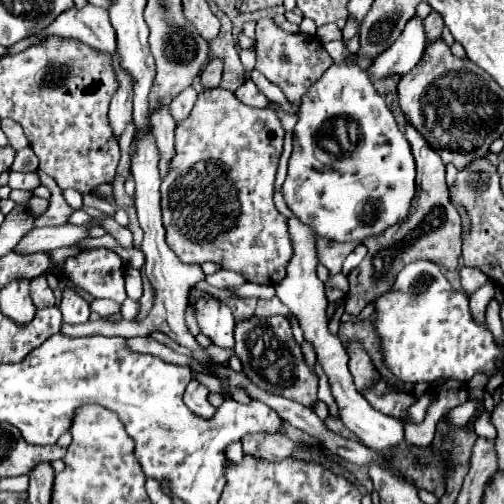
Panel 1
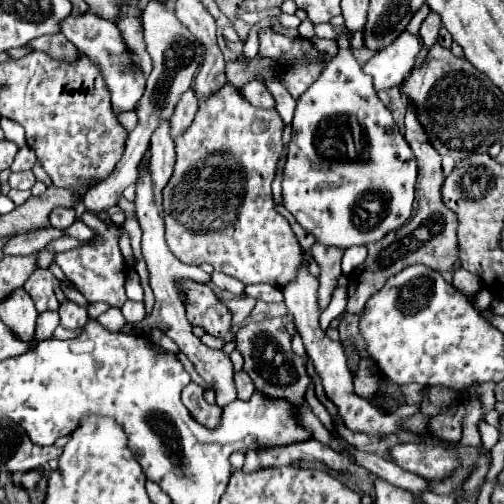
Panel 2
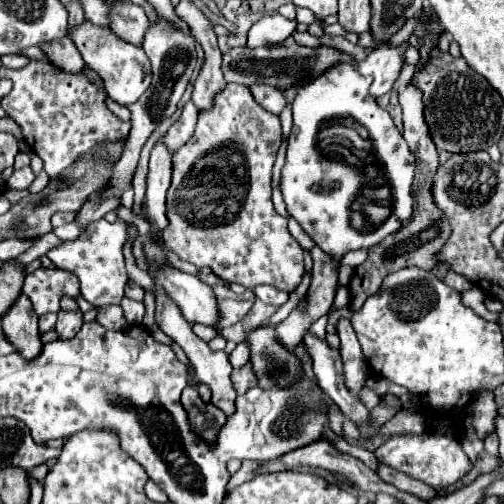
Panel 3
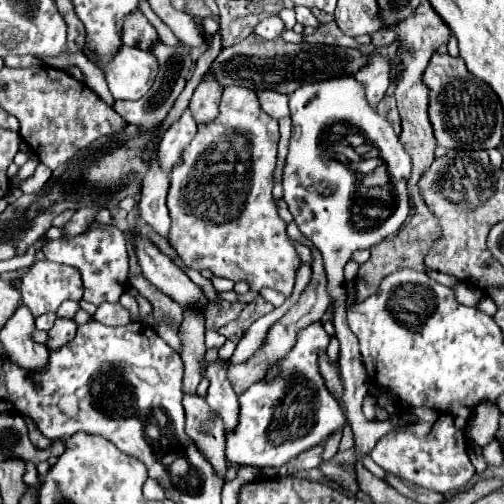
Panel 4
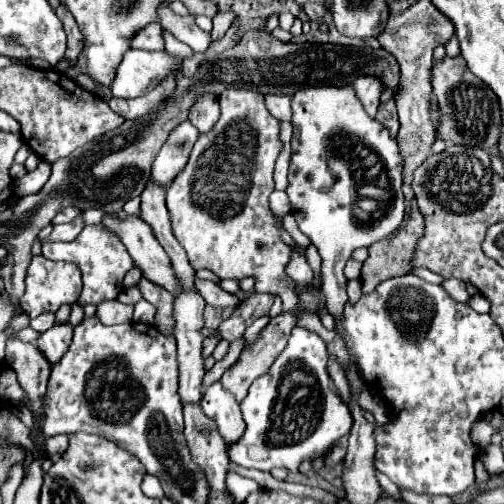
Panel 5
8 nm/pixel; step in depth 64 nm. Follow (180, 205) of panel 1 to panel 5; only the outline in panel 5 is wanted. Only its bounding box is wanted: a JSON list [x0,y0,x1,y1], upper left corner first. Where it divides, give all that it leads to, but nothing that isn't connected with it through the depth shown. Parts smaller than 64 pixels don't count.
[166,88,298,312]

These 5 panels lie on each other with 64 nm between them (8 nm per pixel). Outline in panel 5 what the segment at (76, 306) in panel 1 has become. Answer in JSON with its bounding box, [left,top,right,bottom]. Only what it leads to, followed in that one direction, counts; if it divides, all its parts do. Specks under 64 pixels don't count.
[38,324,72,364]

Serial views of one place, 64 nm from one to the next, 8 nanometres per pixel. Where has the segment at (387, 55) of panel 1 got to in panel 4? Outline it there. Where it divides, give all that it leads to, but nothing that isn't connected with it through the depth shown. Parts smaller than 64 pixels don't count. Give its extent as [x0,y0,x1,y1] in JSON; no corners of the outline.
[356,56,390,108]

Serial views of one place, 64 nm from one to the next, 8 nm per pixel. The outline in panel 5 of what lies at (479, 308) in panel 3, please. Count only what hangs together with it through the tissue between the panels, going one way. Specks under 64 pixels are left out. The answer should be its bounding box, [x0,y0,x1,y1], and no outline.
[440,280,468,302]

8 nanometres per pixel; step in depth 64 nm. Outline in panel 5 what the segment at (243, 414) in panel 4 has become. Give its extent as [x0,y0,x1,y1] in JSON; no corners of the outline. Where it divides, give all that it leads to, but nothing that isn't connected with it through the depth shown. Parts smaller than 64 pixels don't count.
[227,328,352,472]

